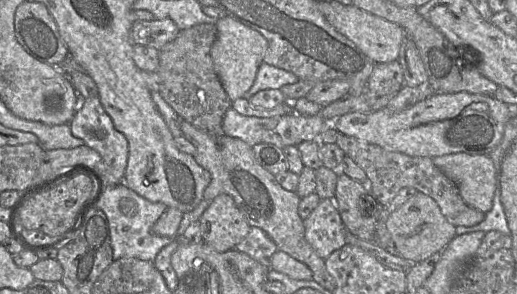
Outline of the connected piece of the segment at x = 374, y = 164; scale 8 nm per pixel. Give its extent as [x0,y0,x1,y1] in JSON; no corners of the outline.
[336,133,485,227]

